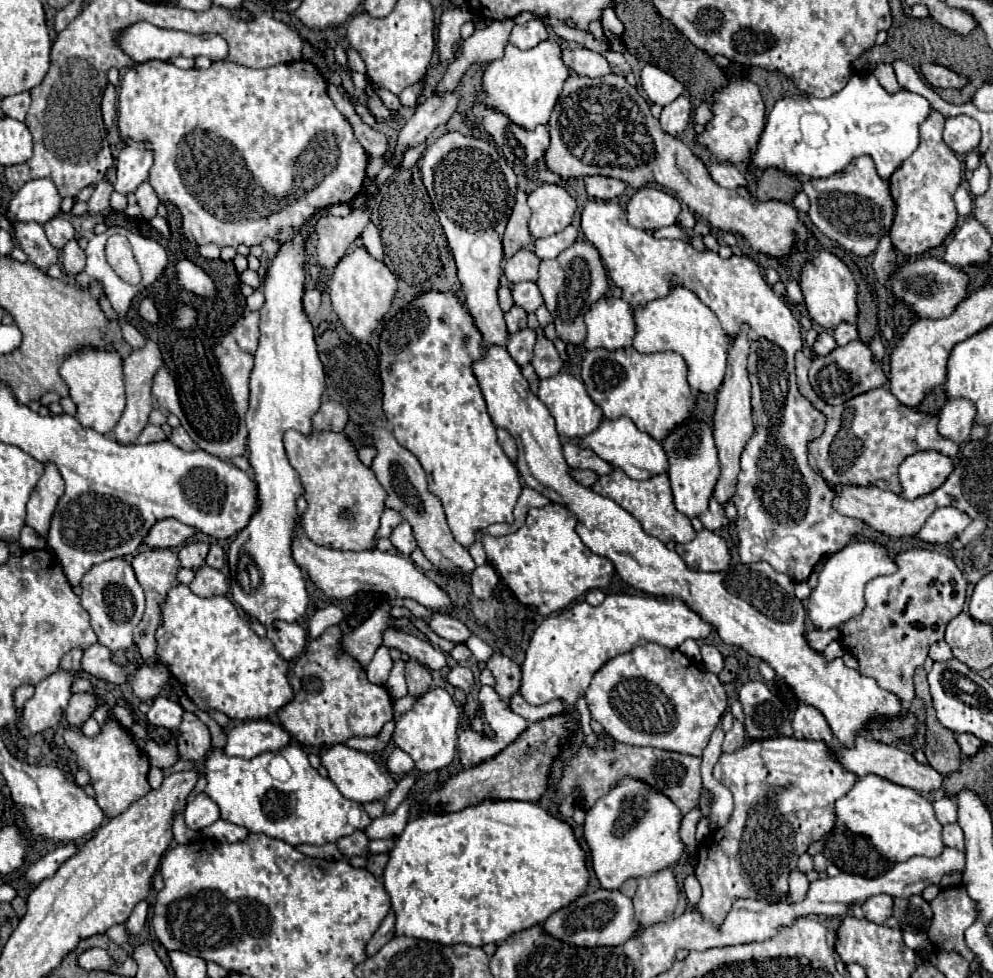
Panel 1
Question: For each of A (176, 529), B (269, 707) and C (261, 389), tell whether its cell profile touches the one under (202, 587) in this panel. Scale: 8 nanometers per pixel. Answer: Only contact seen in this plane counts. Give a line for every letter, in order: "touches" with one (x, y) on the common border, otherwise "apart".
A: apart
B: touches (203, 596)
C: touches (229, 587)

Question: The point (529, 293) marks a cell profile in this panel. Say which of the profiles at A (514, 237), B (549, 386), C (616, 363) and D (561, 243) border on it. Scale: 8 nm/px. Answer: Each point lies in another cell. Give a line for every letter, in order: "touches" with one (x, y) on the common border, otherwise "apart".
A: apart
B: apart
C: apart
D: apart

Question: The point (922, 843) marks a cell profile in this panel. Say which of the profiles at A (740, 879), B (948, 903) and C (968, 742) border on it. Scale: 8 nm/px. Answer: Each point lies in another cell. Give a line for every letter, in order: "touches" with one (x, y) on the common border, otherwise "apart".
A: touches (840, 798)
B: apart
C: apart

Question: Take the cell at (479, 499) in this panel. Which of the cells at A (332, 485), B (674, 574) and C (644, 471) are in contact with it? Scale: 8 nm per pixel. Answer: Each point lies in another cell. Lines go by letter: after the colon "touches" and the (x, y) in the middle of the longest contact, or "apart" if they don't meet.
A: apart
B: touches (480, 387)
C: apart

